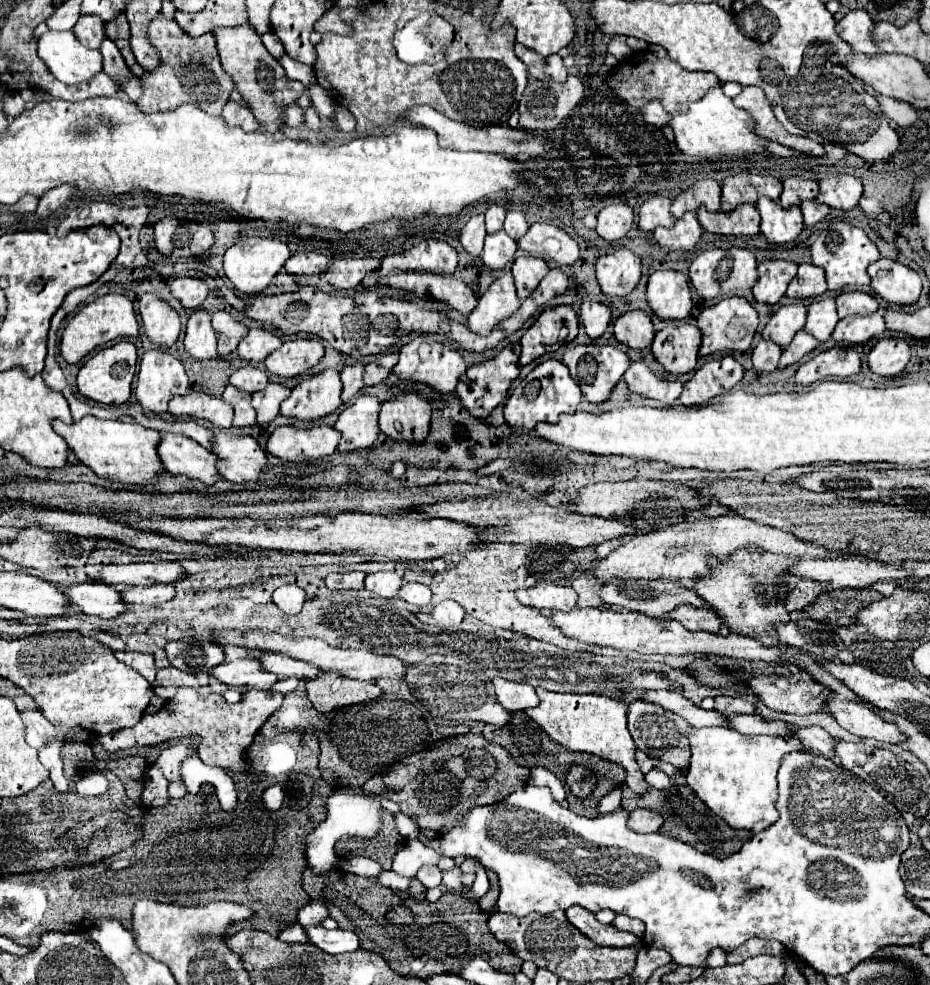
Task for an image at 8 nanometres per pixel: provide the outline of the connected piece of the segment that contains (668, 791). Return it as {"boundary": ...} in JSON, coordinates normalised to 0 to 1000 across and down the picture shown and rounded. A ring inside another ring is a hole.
{"boundary":[[[674,796],[668,798],[670,810],[668,810],[668,820],[672,822],[683,822],[683,820],[696,820],[696,822],[704,822],[709,824],[715,835],[709,841],[709,847],[732,853],[737,857],[743,857],[747,863],[758,865],[758,867],[767,867],[771,871],[780,871],[782,867],[788,867],[790,863],[795,863],[795,859],[808,851],[808,847],[803,843],[790,843],[784,841],[771,826],[767,826],[749,808],[741,798],[719,798],[713,802],[704,802],[698,800],[694,806],[683,806]]]}

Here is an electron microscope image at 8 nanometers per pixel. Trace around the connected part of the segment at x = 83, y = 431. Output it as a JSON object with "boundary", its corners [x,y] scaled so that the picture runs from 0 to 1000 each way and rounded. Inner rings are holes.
{"boundary":[[[89,422],[76,432],[66,426],[57,426],[57,437],[68,443],[83,467],[96,473],[104,483],[113,483],[132,491],[160,491],[167,489],[171,479],[175,479],[173,467],[169,463],[169,451],[173,441],[154,435],[152,430]]]}

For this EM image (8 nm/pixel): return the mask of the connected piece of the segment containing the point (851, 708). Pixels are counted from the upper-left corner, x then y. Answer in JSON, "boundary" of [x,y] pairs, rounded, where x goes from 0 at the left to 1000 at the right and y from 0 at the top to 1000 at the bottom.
{"boundary":[[[894,707],[889,711],[889,715],[887,715],[887,721],[900,731],[902,737],[906,737],[909,741],[913,741],[919,747],[941,749],[941,751],[958,753],[958,755],[965,755],[965,753],[973,751],[971,745],[962,737],[949,733],[930,715],[909,713],[909,711],[900,709],[900,707]]]}

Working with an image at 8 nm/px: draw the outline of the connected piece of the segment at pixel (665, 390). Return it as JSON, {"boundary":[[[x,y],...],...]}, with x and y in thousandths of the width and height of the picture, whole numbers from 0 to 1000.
{"boundary":[[[691,365],[678,368],[670,384],[676,390],[678,398],[689,400],[694,404],[702,404],[713,412],[726,412],[734,394],[730,386],[715,386],[702,376],[698,376],[698,372]]]}

